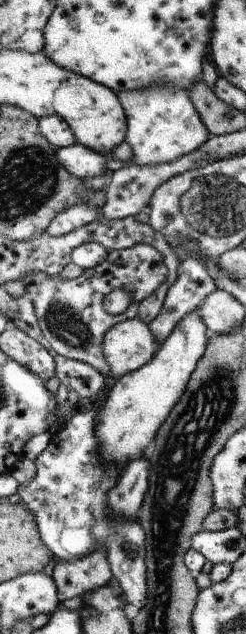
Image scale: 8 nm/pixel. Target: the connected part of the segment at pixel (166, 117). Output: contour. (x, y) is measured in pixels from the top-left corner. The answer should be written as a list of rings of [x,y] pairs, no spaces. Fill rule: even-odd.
[[[161,85],[146,88],[138,91],[117,92],[120,103],[124,107],[125,116],[127,120],[127,138],[124,140],[132,152],[132,160],[119,161],[109,159],[107,162],[107,169],[113,173],[119,169],[129,167],[131,164],[135,166],[157,166],[167,164],[185,155],[195,152],[198,148],[204,146],[210,137],[205,125],[201,122],[197,111],[193,108],[189,97],[189,90],[181,90],[180,88],[171,88],[170,85]]]

